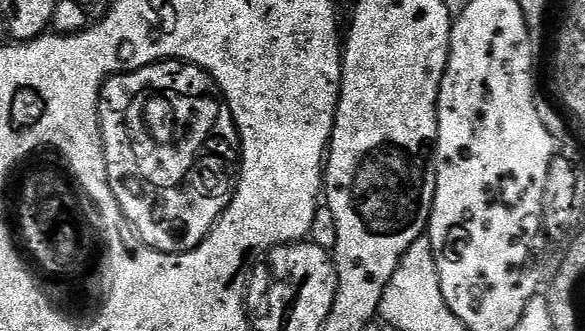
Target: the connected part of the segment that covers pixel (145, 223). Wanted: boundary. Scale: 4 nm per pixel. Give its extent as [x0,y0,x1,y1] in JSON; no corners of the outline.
[99,60,241,252]

